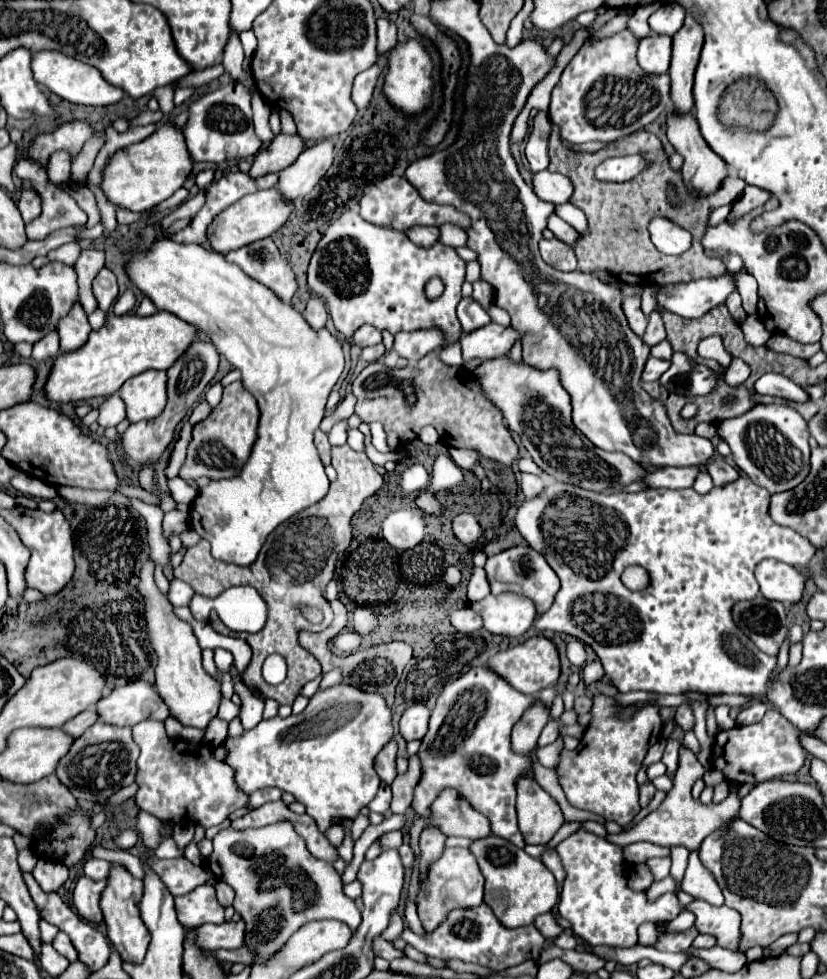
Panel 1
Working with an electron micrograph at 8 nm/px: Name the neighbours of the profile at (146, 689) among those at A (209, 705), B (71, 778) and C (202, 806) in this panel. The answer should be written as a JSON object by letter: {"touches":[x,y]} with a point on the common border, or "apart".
{"A":{"touches":[161,698]},"B":{"touches":[114,724]},"C":{"touches":[147,719]}}

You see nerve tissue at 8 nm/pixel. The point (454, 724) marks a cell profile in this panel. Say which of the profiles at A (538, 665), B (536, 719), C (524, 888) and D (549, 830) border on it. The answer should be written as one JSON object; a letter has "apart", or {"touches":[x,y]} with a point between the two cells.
{"A":{"touches":[509,683]},"B":{"touches":[511,732]},"C":{"touches":[509,841]},"D":{"touches":[515,806]}}

